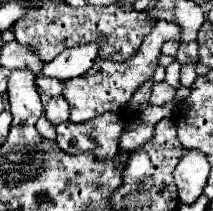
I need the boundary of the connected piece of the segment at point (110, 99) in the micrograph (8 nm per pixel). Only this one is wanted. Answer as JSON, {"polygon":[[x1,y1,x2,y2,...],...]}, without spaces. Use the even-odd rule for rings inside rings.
{"polygon":[[159,20,159,24,145,36,145,40,139,46,137,54,131,56,127,62,111,62,111,60,97,58,95,66,89,68,83,76,77,76,77,78,71,78,71,80,63,82,65,84,63,98,69,102,69,108,71,108,69,120,71,122,87,122,87,120,91,120,91,118,95,118,95,116,99,116,99,114,103,114,107,110,113,110,113,112,117,112,121,116,127,116,127,120,133,120,133,116,129,116,127,104,129,104,133,92,143,82,153,78,153,72,159,66,161,46,167,40,179,42,179,24]]}

